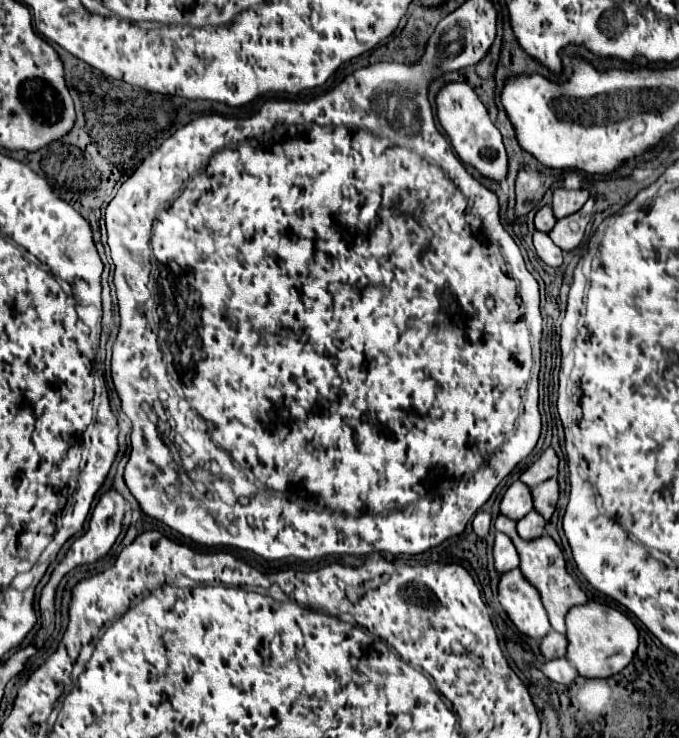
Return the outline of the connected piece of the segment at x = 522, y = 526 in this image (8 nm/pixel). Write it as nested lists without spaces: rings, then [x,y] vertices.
[[[530,512],[522,520],[518,520],[518,534],[526,540],[532,540],[544,534],[544,526],[546,526],[546,520],[538,516],[538,512]]]

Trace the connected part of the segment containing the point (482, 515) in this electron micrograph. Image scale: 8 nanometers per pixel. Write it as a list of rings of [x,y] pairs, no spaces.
[[[484,510],[478,512],[476,518],[474,518],[474,522],[472,522],[472,526],[474,526],[474,532],[480,538],[484,538],[490,532],[490,526],[492,526],[492,514],[490,512],[484,512]]]

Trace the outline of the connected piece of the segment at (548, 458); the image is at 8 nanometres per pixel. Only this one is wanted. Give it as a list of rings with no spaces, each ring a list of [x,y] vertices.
[[[546,448],[542,452],[542,456],[520,476],[520,480],[528,486],[538,486],[544,480],[550,480],[558,474],[558,456],[554,452],[554,448]]]

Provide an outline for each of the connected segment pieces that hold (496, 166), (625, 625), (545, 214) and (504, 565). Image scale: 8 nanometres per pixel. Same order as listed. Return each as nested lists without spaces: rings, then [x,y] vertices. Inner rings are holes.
[[[448,82],[436,94],[436,116],[444,132],[448,134],[452,148],[466,166],[472,166],[480,176],[502,182],[508,176],[508,156],[502,144],[502,134],[490,120],[484,104],[466,82]]]
[[[586,602],[572,606],[566,614],[566,628],[570,640],[568,658],[578,668],[578,674],[586,678],[610,678],[618,674],[632,662],[640,644],[638,628],[631,619],[605,603]]]
[[[548,206],[540,208],[540,210],[536,212],[536,216],[534,216],[534,224],[536,224],[536,230],[540,230],[540,232],[544,232],[544,234],[550,234],[550,230],[552,230],[554,224],[556,224],[556,218],[554,218],[554,214],[552,214],[552,208],[548,208]]]
[[[496,532],[496,542],[494,542],[494,562],[496,562],[496,570],[502,574],[502,572],[508,572],[512,568],[518,566],[518,552],[510,540],[510,536],[502,534],[502,532]]]

